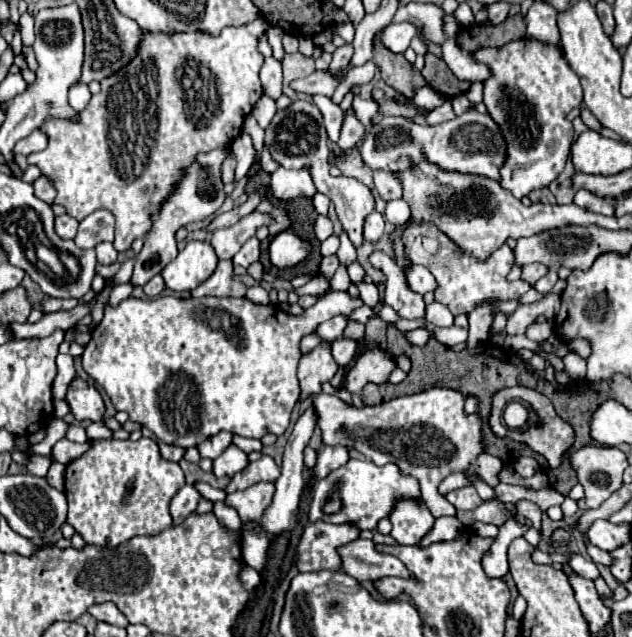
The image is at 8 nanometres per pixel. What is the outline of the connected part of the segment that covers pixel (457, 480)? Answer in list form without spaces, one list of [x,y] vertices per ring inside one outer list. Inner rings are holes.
[[[451,473],[447,479],[443,479],[443,483],[439,485],[439,493],[441,495],[445,495],[445,493],[449,493],[449,491],[453,491],[453,489],[461,489],[461,487],[465,487],[465,485],[471,485],[471,479],[469,477],[465,477],[463,473]]]

